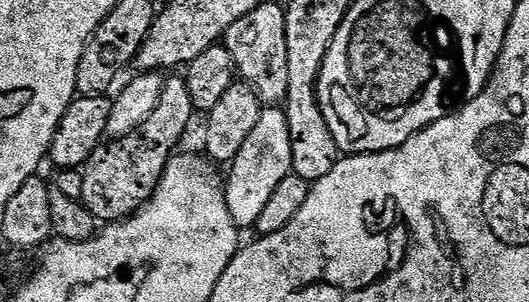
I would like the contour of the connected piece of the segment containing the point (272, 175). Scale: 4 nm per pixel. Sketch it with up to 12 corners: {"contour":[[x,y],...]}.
{"contour":[[264,109],[225,178],[236,226],[254,227],[290,152],[286,113]]}

